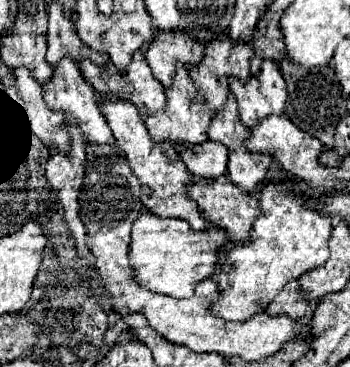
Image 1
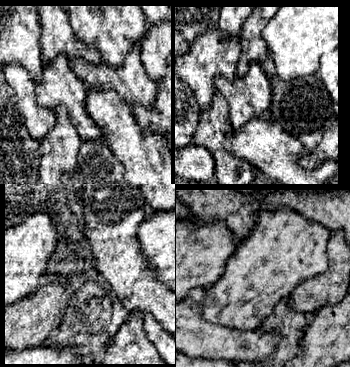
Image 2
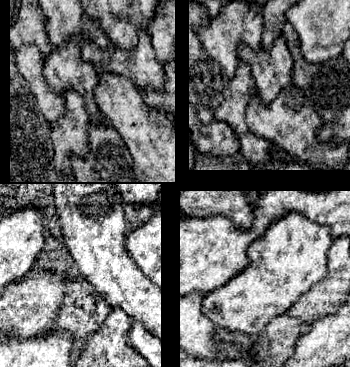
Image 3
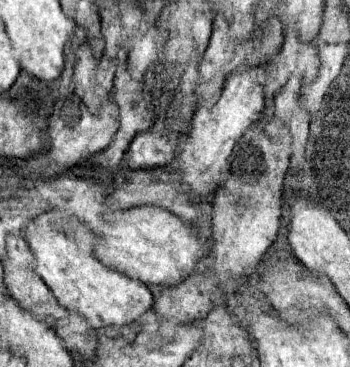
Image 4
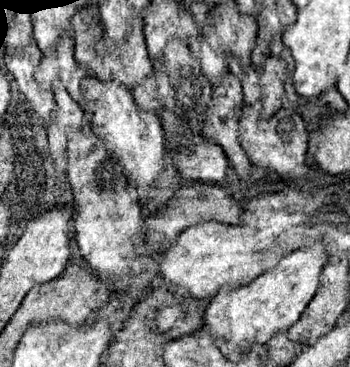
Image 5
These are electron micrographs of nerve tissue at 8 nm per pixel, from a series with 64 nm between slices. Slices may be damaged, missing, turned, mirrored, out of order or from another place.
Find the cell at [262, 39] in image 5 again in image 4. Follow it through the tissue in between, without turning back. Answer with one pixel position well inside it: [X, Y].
[76, 5]

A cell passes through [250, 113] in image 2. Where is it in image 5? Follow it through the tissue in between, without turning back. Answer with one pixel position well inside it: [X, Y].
[265, 83]

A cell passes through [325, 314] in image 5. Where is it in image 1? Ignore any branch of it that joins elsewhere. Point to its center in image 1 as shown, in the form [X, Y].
[346, 250]

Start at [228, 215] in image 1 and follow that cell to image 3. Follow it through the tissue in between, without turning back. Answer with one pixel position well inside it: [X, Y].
[205, 197]

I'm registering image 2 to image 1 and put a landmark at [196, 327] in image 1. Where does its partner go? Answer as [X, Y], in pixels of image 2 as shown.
[196, 333]

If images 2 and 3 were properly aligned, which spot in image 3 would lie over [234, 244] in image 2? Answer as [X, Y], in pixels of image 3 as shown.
[239, 245]

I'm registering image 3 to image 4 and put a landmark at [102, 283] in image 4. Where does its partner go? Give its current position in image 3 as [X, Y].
[252, 290]

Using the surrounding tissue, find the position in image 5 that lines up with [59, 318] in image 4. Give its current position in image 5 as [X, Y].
[297, 333]

